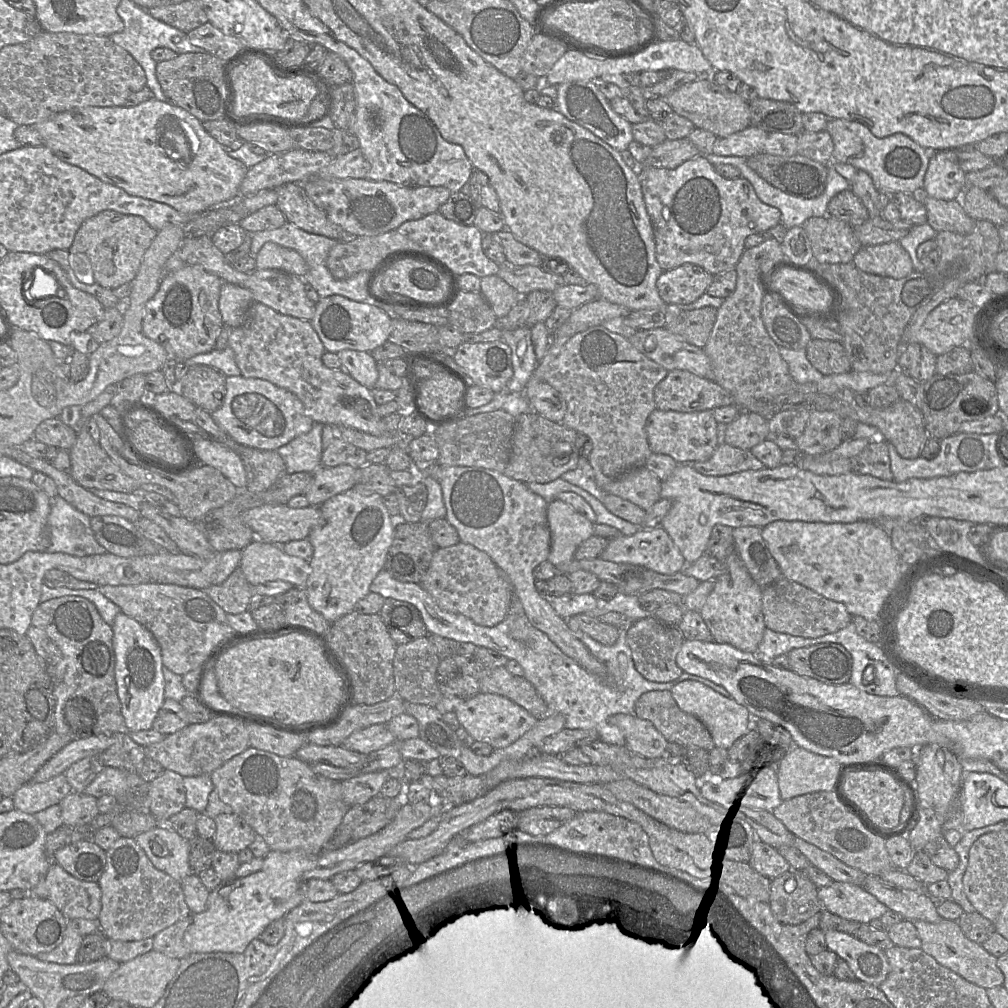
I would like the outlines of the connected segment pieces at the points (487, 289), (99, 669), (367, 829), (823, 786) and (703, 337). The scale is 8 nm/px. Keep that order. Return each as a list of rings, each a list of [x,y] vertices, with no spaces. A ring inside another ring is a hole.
[[[497,275],[480,279],[480,293],[491,306],[497,318],[509,313],[520,299],[520,294]]]
[[[74,595],[40,603],[32,614],[31,623],[25,635],[44,661],[52,680],[55,698],[54,732],[74,741],[100,734],[113,735],[126,731],[116,690],[112,626],[102,619],[93,603],[86,598]]]
[[[377,795],[364,804],[349,807],[329,842],[329,848],[343,847],[387,826],[390,823],[386,816],[389,799]]]
[[[800,747],[787,752],[780,765],[781,803],[804,794],[832,791],[841,763]]]
[[[712,306],[681,311],[664,328],[690,344],[704,348],[716,321],[716,312],[717,309]]]

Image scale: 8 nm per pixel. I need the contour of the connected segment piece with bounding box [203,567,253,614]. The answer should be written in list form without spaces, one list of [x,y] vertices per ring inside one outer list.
[[[237,567],[221,584],[203,590],[227,614],[247,611],[252,586],[247,582],[240,567]]]

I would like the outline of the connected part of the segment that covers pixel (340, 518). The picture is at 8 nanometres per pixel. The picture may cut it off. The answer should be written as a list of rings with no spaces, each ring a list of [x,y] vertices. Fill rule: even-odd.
[[[349,489],[319,506],[325,524],[315,527],[308,536],[313,555],[309,560],[311,574],[304,588],[309,605],[330,623],[354,611],[358,601],[370,592],[374,578],[384,568],[396,519],[388,513],[382,497]]]

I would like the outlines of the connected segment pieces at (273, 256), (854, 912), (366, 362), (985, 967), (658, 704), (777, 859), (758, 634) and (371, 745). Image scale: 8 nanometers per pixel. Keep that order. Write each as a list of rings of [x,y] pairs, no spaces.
[[[273,242],[265,243],[255,260],[256,268],[260,270],[275,269],[298,277],[308,272],[306,261],[297,251]]]
[[[833,881],[818,889],[822,908],[844,919],[868,924],[888,908],[862,885]]]
[[[342,350],[337,353],[342,369],[368,389],[373,389],[378,379],[377,362],[370,352]]]
[[[941,919],[937,923],[922,920],[912,922],[920,937],[921,949],[940,965],[984,989],[1003,985],[1004,975],[997,967],[997,958],[989,954],[980,944],[968,939],[956,921]]]
[[[669,690],[642,694],[635,703],[634,714],[651,722],[668,742],[707,751],[715,747],[705,725],[681,710]]]
[[[756,840],[752,844],[749,865],[759,874],[770,880],[788,872],[790,864],[779,853],[778,849],[771,845]]]
[[[736,551],[724,561],[724,569],[715,579],[714,588],[699,612],[715,642],[728,643],[744,652],[755,653],[758,649],[766,629],[762,587],[751,578]]]
[[[376,724],[353,732],[346,738],[342,746],[369,755],[395,741],[397,741],[396,737],[387,728],[386,724]]]

